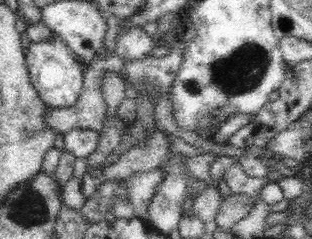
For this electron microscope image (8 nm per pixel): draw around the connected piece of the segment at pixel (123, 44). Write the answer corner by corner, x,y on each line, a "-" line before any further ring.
132,27
116,38
116,54
124,61
142,62
154,55
155,47
153,37
140,27

